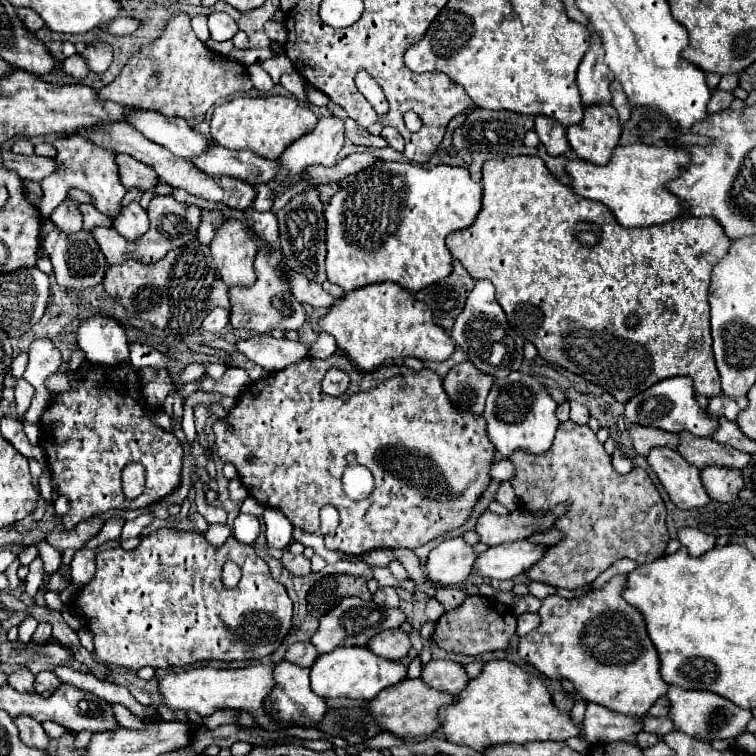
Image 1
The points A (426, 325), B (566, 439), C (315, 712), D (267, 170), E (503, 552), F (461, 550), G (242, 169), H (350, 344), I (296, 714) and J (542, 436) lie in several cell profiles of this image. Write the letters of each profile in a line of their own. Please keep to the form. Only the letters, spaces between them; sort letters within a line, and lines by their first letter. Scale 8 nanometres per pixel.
A H
B
C I
D G
E
F
J

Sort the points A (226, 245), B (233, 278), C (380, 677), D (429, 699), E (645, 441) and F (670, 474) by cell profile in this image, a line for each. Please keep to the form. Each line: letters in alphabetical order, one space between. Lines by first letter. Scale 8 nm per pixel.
A B
C
D
E
F

